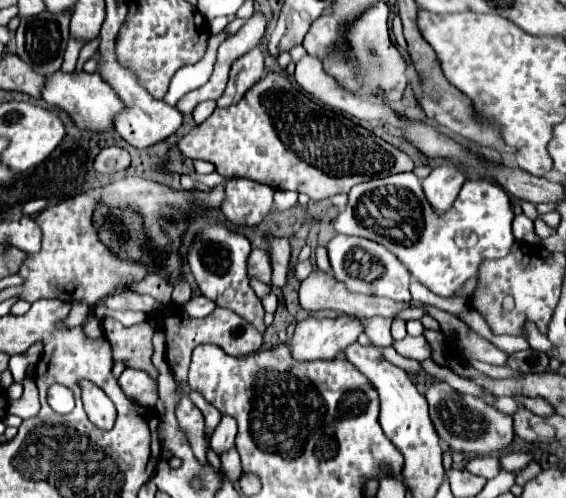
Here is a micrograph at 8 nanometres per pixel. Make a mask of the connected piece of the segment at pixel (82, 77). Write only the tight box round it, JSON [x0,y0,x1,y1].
[41,71,123,131]

